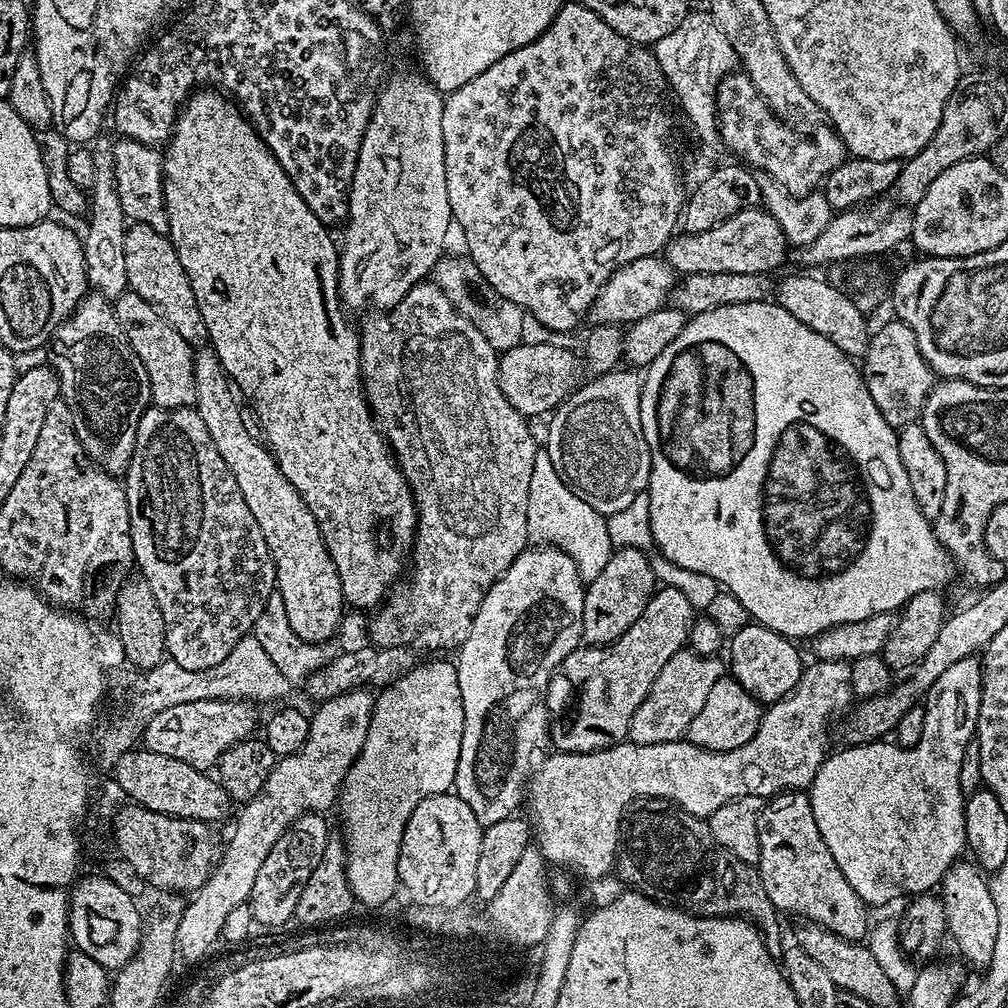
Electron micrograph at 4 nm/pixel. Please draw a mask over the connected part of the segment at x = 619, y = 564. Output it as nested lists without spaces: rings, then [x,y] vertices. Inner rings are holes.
[[[616,548],[610,562],[598,574],[598,578],[587,581],[584,589],[584,605],[582,606],[582,640],[588,646],[613,644],[638,618],[642,618],[642,610],[652,600],[657,591],[658,581],[652,573],[650,557],[642,554],[642,550],[633,548]]]

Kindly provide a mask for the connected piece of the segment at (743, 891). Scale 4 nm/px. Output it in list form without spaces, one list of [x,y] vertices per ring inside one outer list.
[[[645,798],[629,807],[620,829],[618,872],[619,868],[624,886],[673,908],[682,908],[693,916],[727,918],[733,914],[743,914],[760,929],[769,952],[776,954],[781,951],[781,917],[762,886],[759,871],[753,865],[742,862],[742,858],[734,858],[730,850],[718,846],[718,842],[714,842],[714,834],[710,834],[707,823],[701,817],[682,810],[672,801]]]

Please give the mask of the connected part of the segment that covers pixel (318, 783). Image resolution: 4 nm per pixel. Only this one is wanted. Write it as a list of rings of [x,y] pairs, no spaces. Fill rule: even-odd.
[[[356,688],[352,692],[323,701],[309,719],[308,737],[304,745],[294,754],[279,757],[276,765],[270,770],[270,778],[266,778],[266,786],[262,786],[255,798],[241,807],[244,809],[240,813],[235,813],[236,825],[232,828],[232,837],[225,848],[223,845],[222,855],[214,871],[208,875],[208,881],[189,899],[192,901],[179,915],[180,922],[176,927],[176,964],[179,967],[192,968],[195,964],[202,963],[215,950],[216,943],[221,943],[221,932],[226,918],[239,904],[249,903],[254,890],[254,878],[258,878],[258,870],[262,867],[262,862],[266,862],[266,854],[274,850],[274,842],[282,838],[286,829],[305,812],[324,814],[331,804],[333,807],[337,803],[346,774],[358,758],[362,742],[366,742],[366,730],[370,730],[373,703],[373,693],[368,693],[364,688]]]

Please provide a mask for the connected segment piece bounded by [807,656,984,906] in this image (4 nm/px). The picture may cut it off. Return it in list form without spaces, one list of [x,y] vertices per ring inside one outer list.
[[[976,656],[966,658],[962,662],[954,662],[954,666],[947,668],[942,673],[942,678],[938,678],[938,682],[934,682],[934,686],[926,694],[924,729],[922,730],[922,738],[915,746],[912,748],[901,748],[899,746],[880,748],[884,746],[873,746],[872,744],[844,746],[841,752],[833,751],[825,756],[818,774],[812,779],[807,794],[810,810],[814,810],[814,822],[818,822],[818,834],[822,834],[822,842],[826,842],[830,855],[834,857],[834,862],[838,862],[838,870],[842,870],[842,874],[846,874],[846,882],[850,882],[850,886],[854,886],[854,894],[858,894],[858,898],[862,898],[865,904],[869,906],[888,904],[891,900],[898,899],[899,896],[908,895],[908,898],[915,898],[921,894],[931,893],[944,879],[944,875],[963,857],[960,855],[965,855],[968,842],[966,838],[966,818],[964,817],[966,793],[958,782],[958,773],[962,771],[962,754],[966,754],[966,746],[973,743],[976,735],[976,723],[982,706],[983,685],[984,669],[981,661]]]

